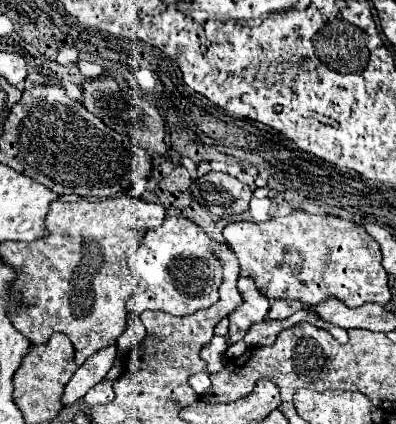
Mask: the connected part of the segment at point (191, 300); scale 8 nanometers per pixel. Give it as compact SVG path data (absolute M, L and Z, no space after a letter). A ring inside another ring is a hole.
M168 216L160 228L148 230L144 240L130 250L128 262L138 278L136 292L126 300L126 310L142 314L146 310L162 310L174 316L186 316L210 308L220 298L222 264L212 252L214 240L192 220Z

